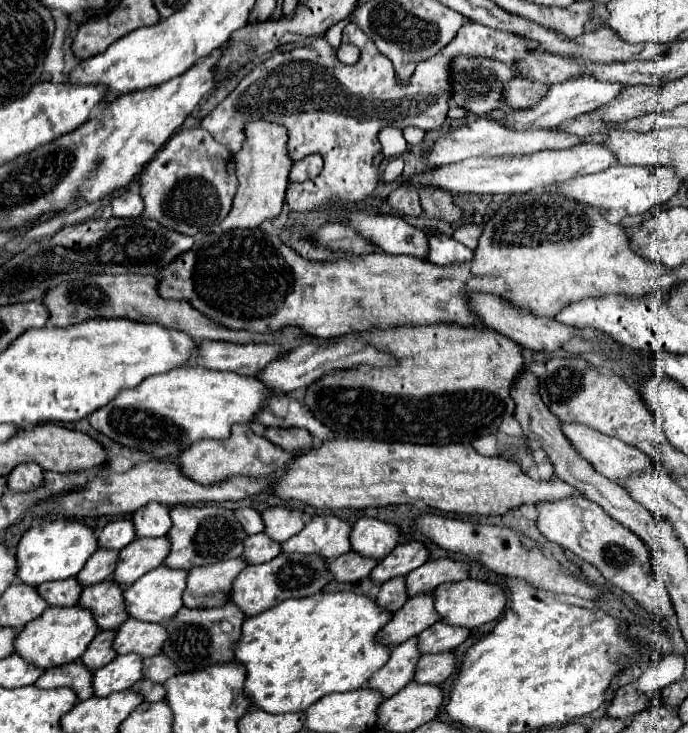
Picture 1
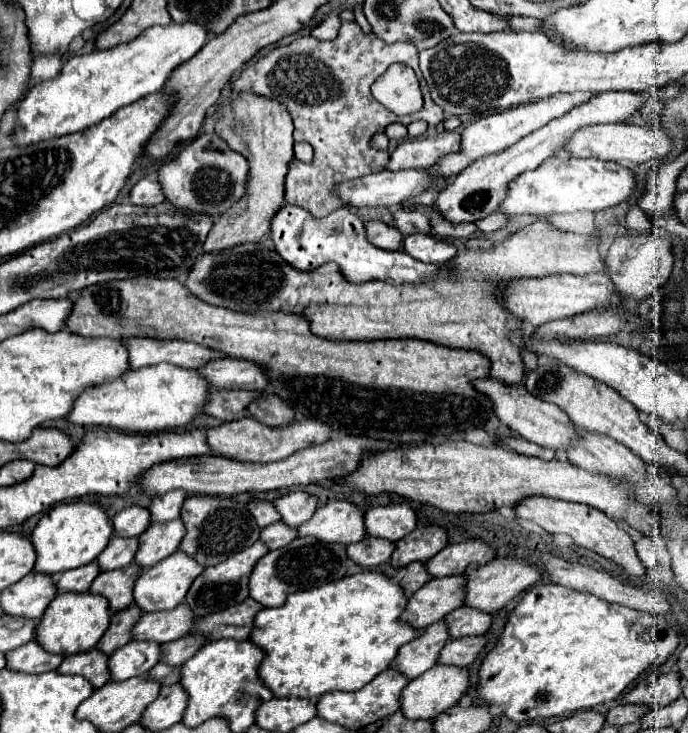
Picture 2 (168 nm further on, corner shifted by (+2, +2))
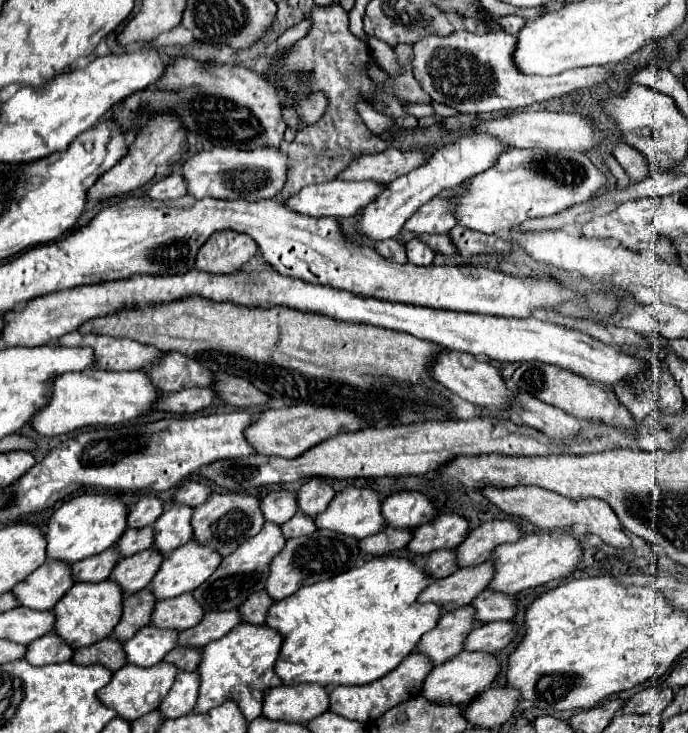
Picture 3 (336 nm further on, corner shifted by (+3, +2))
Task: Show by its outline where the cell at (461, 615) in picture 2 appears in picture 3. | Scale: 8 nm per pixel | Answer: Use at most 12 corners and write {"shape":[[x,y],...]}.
{"shape":[[482,591],[472,603],[478,623],[510,621],[514,599]]}

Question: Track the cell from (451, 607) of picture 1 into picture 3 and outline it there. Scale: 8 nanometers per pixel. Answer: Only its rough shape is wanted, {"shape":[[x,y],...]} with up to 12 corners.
{"shape":[[564,533],[492,551],[490,591],[516,595],[568,575],[582,557]]}

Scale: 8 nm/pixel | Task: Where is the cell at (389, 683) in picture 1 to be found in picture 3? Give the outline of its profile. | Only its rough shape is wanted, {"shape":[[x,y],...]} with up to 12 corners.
{"shape":[[470,605],[444,613],[416,651],[440,665],[476,627]]}

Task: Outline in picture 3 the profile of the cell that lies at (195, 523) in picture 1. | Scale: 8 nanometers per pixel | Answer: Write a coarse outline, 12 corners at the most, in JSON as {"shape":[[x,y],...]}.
{"shape":[[212,493],[194,509],[194,541],[222,557],[258,535],[258,499]]}

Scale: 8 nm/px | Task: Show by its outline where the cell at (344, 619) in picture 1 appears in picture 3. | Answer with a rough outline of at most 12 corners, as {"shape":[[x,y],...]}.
{"shape":[[374,557],[268,609],[284,685],[364,685],[440,617]]}

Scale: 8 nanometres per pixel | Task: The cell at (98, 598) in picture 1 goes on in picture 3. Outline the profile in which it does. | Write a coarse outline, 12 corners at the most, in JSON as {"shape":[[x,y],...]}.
{"shape":[[156,549],[124,557],[110,573],[124,595],[148,587],[164,557]]}

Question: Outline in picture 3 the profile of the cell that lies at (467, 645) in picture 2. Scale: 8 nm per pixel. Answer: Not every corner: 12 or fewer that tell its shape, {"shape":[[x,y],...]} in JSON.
{"shape":[[510,621],[474,627],[464,651],[496,653],[516,635]]}

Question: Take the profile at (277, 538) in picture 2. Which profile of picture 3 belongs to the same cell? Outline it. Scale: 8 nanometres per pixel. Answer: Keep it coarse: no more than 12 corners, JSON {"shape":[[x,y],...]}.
{"shape":[[296,513],[280,525],[286,539],[316,531],[314,519]]}

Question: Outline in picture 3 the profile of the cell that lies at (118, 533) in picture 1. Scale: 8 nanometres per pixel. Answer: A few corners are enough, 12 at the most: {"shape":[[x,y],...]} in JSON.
{"shape":[[144,495],[128,511],[128,527],[152,525],[164,511],[158,497]]}

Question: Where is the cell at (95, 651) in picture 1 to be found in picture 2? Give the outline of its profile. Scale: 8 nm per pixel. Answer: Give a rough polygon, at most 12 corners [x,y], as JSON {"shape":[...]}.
{"shape":[[135,603],[113,613],[97,643],[105,655],[131,641],[143,611]]}

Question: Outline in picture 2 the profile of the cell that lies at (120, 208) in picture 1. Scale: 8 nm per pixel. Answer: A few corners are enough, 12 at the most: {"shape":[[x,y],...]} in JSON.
{"shape":[[143,177],[131,189],[131,203],[165,201],[161,183]]}

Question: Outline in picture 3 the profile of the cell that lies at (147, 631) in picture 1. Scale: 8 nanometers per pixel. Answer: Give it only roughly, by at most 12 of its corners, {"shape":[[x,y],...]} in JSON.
{"shape":[[184,593],[156,603],[158,629],[184,631],[202,621],[204,611]]}

